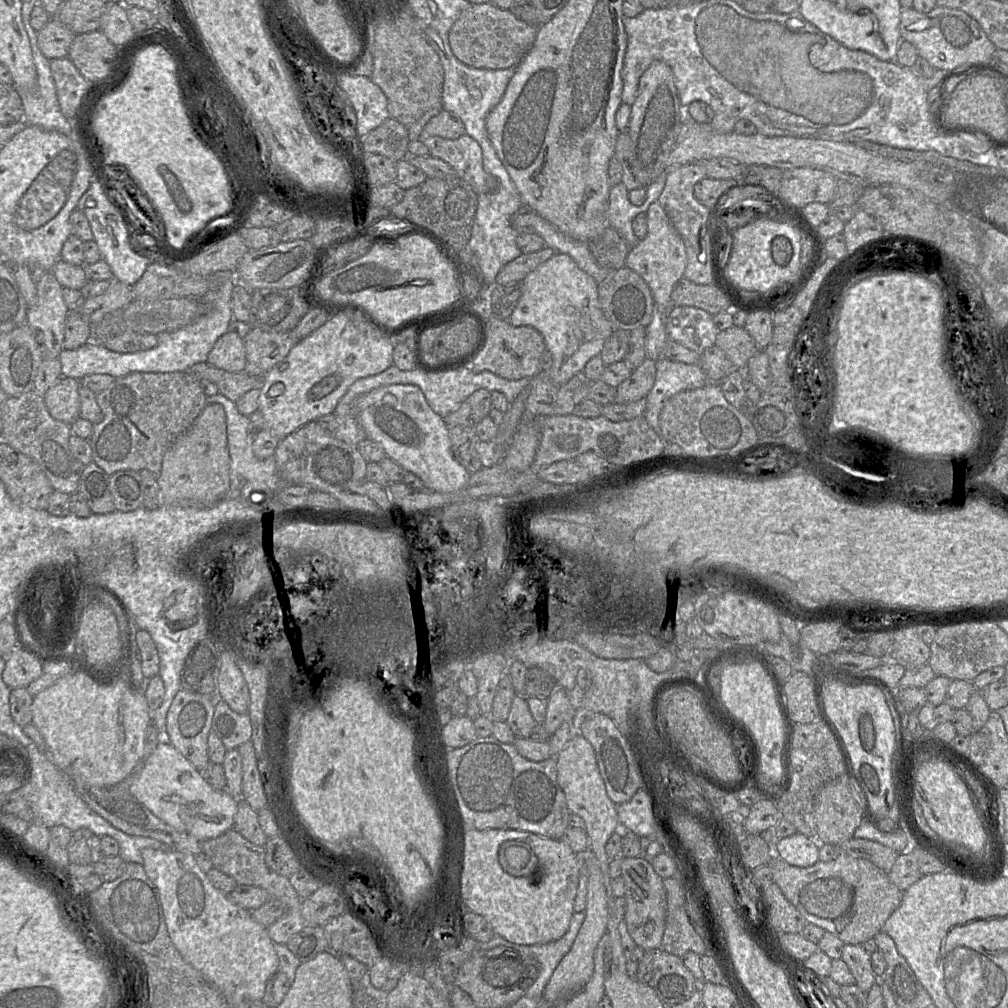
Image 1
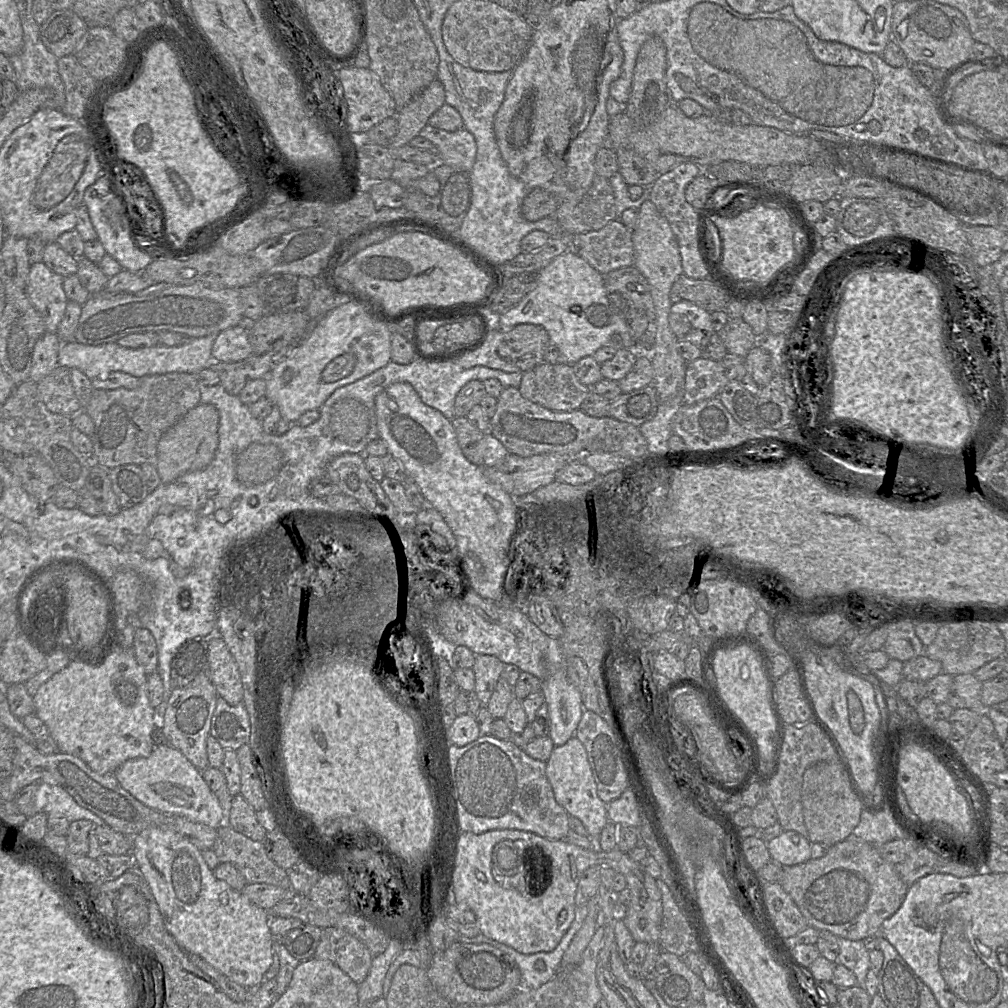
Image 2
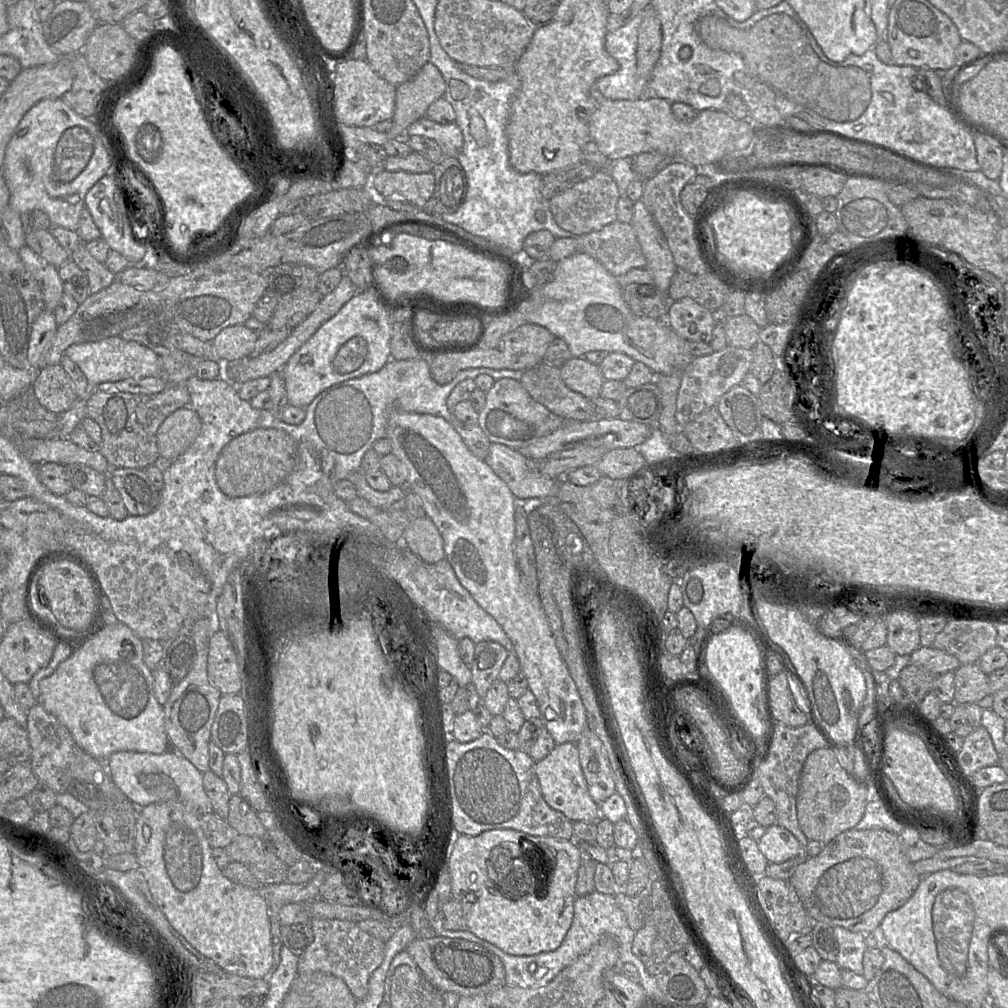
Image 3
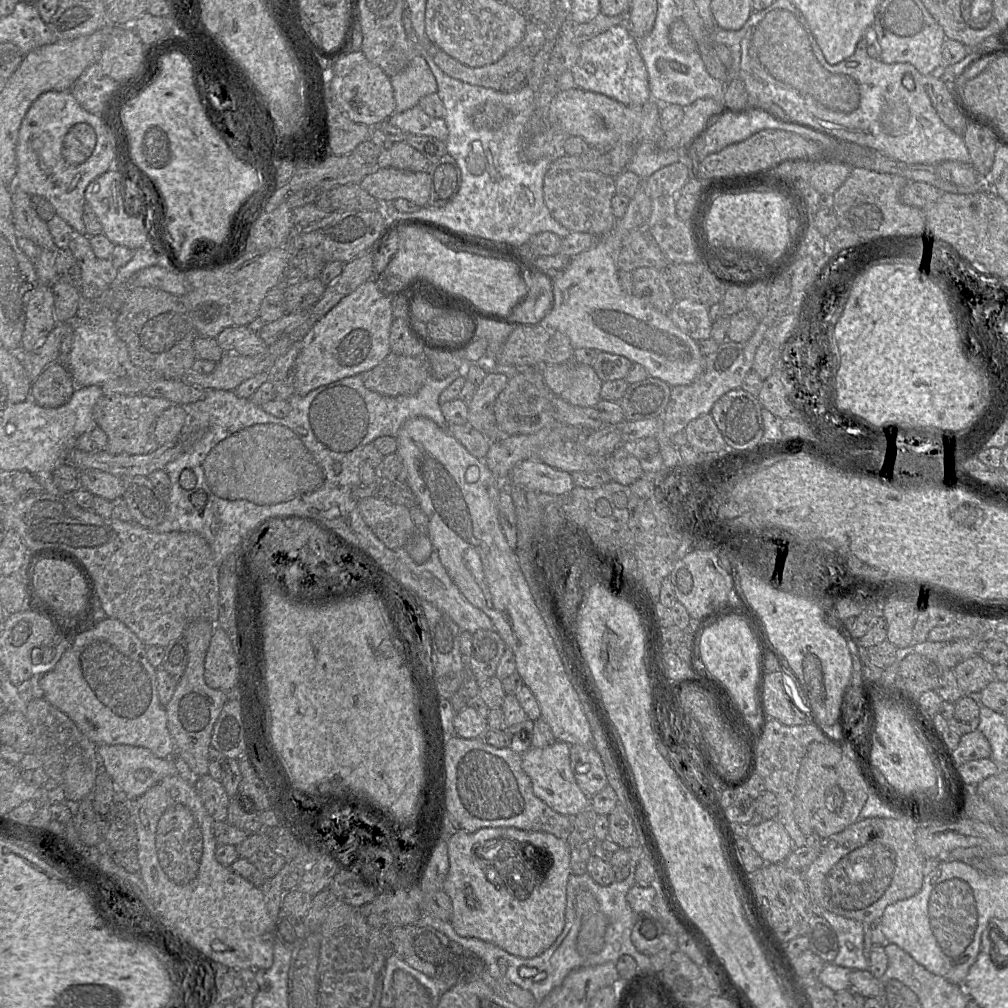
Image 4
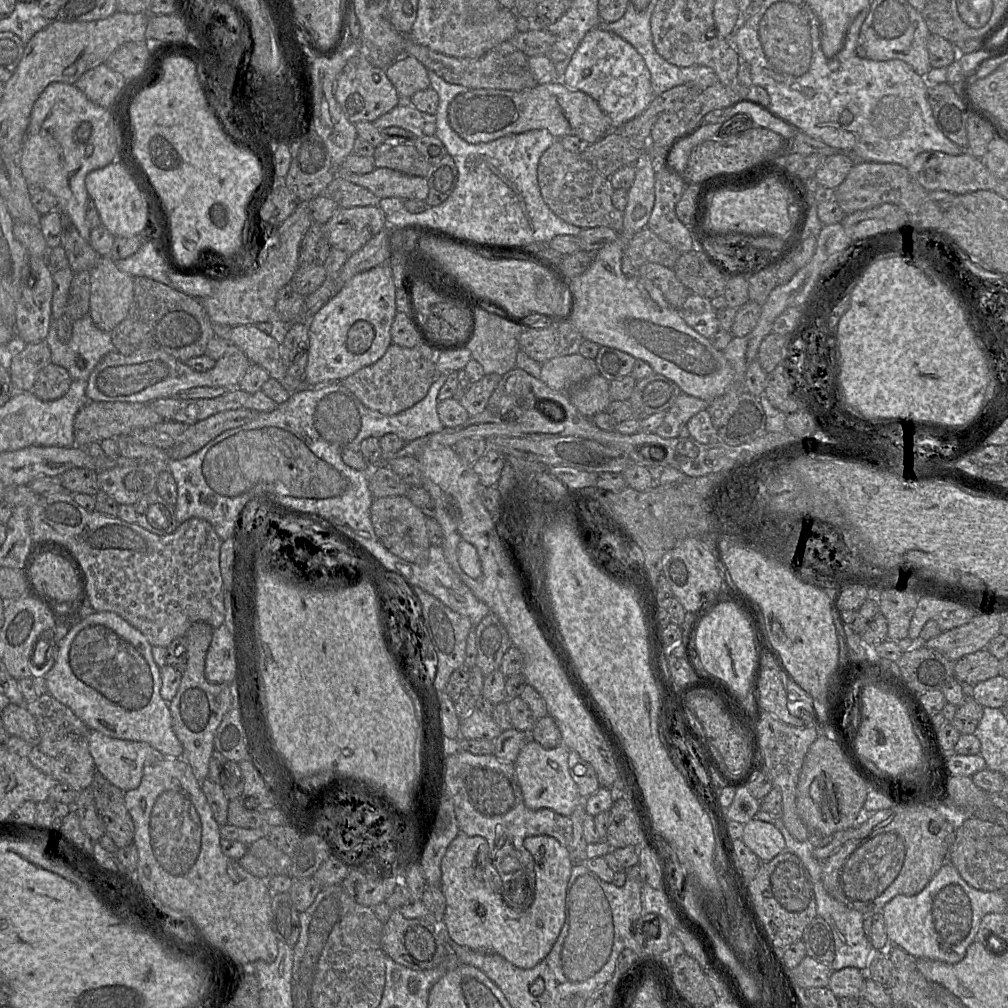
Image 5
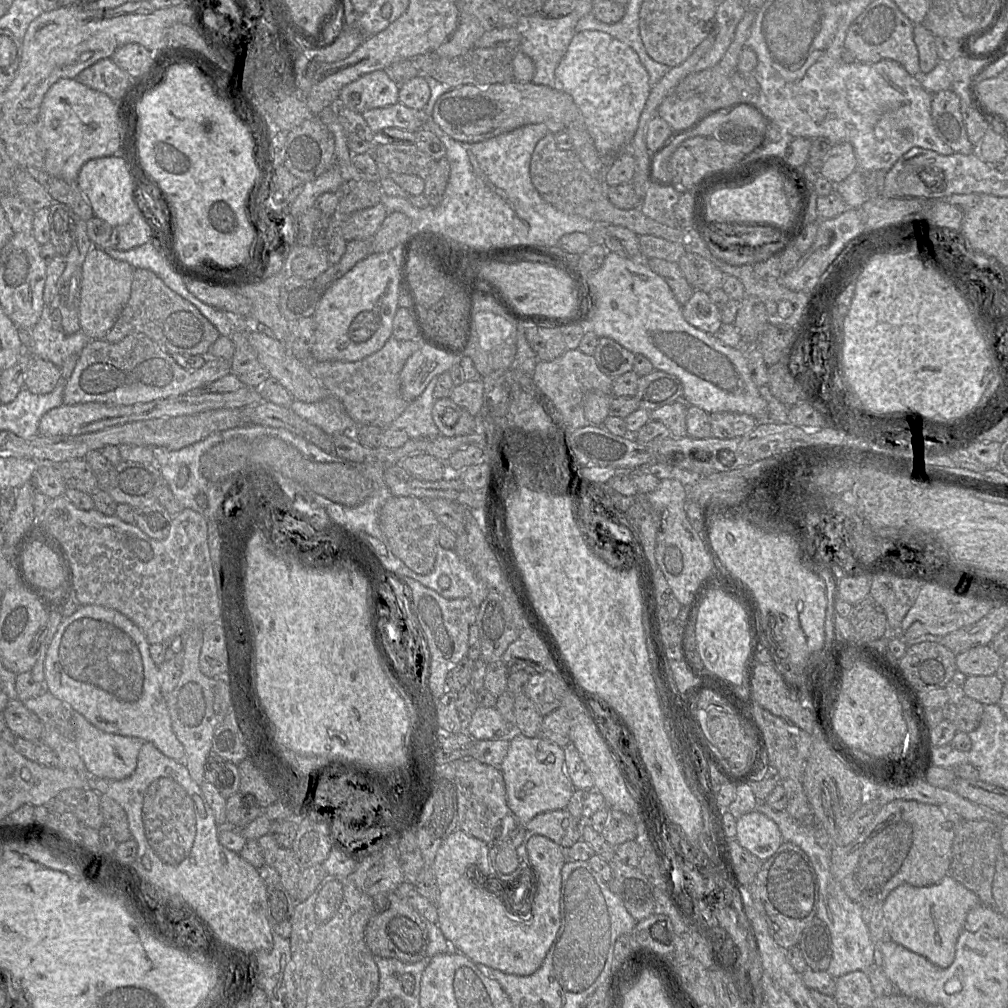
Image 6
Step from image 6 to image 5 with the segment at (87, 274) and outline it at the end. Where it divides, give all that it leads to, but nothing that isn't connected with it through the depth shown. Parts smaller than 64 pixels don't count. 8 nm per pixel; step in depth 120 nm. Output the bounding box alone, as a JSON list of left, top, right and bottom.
[89,256,134,330]

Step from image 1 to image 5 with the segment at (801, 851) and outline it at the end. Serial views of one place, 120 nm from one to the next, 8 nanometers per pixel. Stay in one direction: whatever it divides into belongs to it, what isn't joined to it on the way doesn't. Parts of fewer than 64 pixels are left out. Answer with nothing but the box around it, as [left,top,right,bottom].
[741,818,786,862]

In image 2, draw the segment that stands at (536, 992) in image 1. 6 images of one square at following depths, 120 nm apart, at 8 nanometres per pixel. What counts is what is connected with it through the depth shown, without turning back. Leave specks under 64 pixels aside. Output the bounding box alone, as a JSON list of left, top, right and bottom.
[456,905,587,989]

